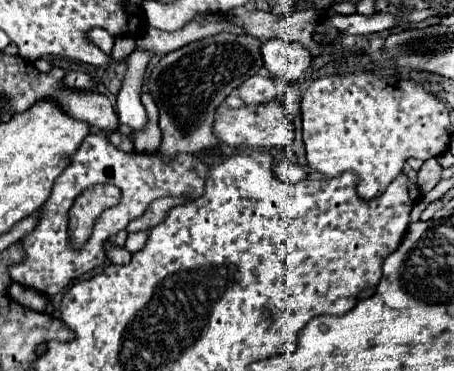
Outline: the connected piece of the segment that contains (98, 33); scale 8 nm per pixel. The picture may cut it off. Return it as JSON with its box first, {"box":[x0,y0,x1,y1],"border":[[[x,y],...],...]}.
{"box":[88,29,114,53],"border":[[[92,29],[88,33],[88,37],[92,39],[92,43],[96,43],[104,53],[110,53],[112,47],[114,47],[114,37],[108,35],[104,29]]]}

